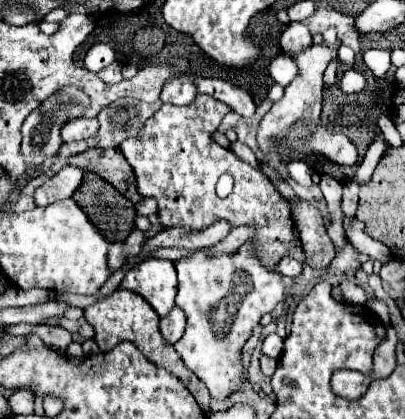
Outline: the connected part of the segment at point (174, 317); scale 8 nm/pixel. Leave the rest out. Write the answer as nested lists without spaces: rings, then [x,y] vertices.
[[[177,306],[169,312],[169,316],[165,316],[160,319],[160,332],[169,344],[175,344],[175,342],[183,336],[185,327],[185,314],[183,314],[183,310],[181,310],[181,308],[177,308]]]

